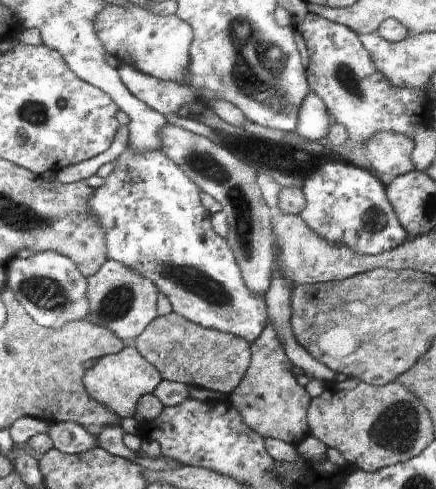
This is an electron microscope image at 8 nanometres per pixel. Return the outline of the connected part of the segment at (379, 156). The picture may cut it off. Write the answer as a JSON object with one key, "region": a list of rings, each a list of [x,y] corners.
{"region":[[[380,132],[366,142],[364,155],[374,173],[400,176],[415,169],[410,158],[414,145],[413,138],[408,136]]]}

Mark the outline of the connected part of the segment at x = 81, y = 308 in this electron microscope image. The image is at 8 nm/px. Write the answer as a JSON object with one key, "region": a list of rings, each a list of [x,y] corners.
{"region":[[[54,251],[31,254],[29,258],[15,257],[6,265],[6,287],[31,315],[36,324],[46,328],[62,328],[68,322],[87,320],[90,314],[87,277],[76,268],[73,260]]]}

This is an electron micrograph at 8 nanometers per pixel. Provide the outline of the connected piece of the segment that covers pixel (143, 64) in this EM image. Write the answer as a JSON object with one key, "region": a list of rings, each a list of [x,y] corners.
{"region":[[[106,3],[96,19],[96,32],[104,48],[122,65],[130,65],[147,75],[165,81],[186,82],[184,74],[190,66],[190,44],[192,27],[175,14],[156,16],[142,6],[130,5],[128,8]]]}

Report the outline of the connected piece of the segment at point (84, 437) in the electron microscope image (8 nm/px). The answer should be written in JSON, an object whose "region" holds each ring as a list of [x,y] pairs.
{"region":[[[54,422],[49,425],[48,436],[53,447],[64,454],[79,455],[99,446],[97,438],[76,422]]]}

